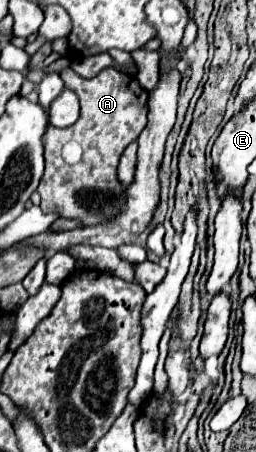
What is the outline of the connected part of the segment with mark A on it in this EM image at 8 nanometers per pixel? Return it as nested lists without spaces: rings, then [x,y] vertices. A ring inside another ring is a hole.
[[[71,68],[61,70],[65,88],[73,90],[81,102],[79,120],[67,130],[49,126],[43,138],[45,146],[45,174],[37,192],[41,194],[41,210],[57,210],[63,218],[81,220],[85,226],[95,226],[123,208],[125,188],[117,180],[117,164],[123,150],[139,138],[147,124],[147,92],[139,86],[135,76],[123,74],[115,68],[105,68],[95,78],[81,78]],[[77,140],[83,148],[83,158],[77,164],[67,164],[61,156],[65,142]]]

